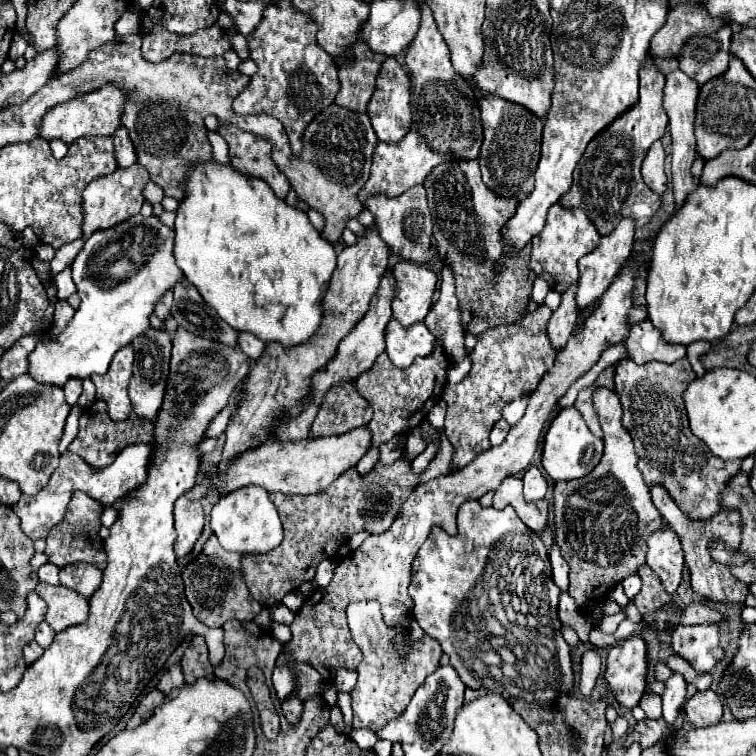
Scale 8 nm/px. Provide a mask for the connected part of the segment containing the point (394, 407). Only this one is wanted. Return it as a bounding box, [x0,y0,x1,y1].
[355,342,449,475]

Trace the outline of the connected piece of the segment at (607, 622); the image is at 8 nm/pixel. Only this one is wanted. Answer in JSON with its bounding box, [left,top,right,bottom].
[599,612,625,634]

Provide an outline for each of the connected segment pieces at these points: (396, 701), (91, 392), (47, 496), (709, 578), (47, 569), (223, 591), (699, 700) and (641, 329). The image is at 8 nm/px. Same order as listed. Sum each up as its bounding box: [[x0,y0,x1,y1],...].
[[347,602,443,730],[79,378,95,408],[13,444,151,540],[651,486,749,608],[37,566,59,585],[183,534,253,626],[687,690,723,726],[623,320,685,364]]

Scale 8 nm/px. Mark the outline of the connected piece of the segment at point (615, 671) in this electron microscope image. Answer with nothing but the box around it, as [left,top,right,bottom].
[603,636,647,708]

